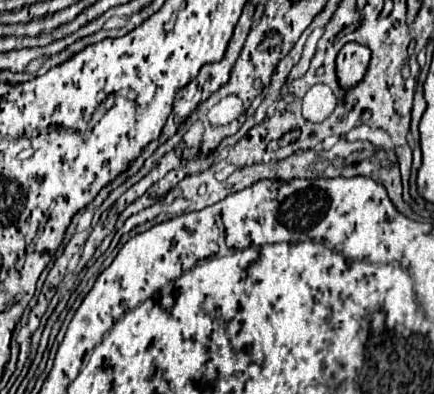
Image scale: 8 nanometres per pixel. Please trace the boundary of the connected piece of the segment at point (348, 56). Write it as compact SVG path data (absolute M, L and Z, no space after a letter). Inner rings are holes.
M347 43L337 57L337 77L341 87L349 89L363 79L363 71L367 69L369 49L359 43Z

